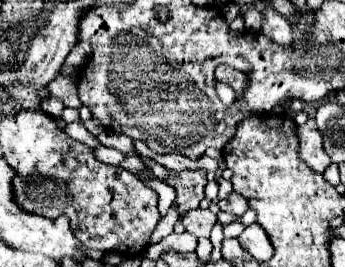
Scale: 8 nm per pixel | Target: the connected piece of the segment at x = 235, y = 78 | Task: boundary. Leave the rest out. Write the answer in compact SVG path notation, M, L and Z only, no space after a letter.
M218 66L216 68L216 78L222 80L222 82L226 82L226 84L230 84L234 88L238 100L244 96L246 86L250 86L250 80L246 80L246 74L238 72L238 70L230 68L230 66Z

